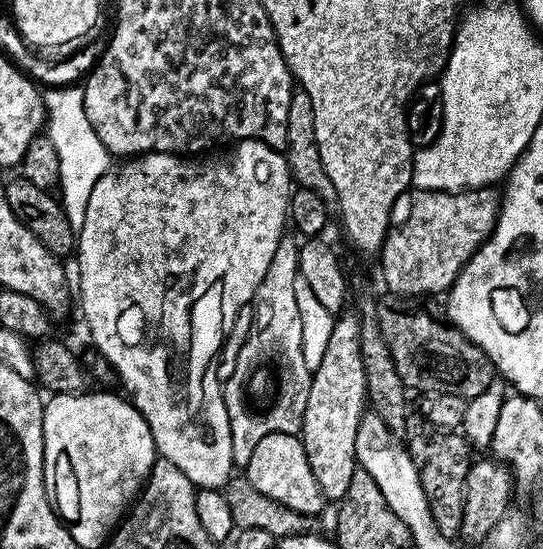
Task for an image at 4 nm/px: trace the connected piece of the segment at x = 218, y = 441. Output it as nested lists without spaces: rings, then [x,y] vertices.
[[[256,139],[238,140],[236,144],[232,146],[232,149],[233,158],[231,158],[230,161],[201,161],[205,159],[190,159],[188,156],[175,153],[151,152],[144,155],[137,155],[132,159],[125,159],[117,163],[121,165],[114,164],[101,176],[99,183],[95,183],[95,191],[91,191],[91,200],[87,203],[87,215],[83,215],[83,227],[75,237],[75,258],[77,257],[77,281],[75,277],[75,285],[76,288],[77,285],[81,288],[81,313],[85,316],[86,323],[89,324],[90,335],[93,336],[93,341],[91,341],[92,348],[99,350],[103,355],[107,355],[107,359],[111,359],[111,367],[117,373],[120,384],[125,384],[126,391],[124,390],[124,392],[127,394],[128,400],[132,401],[135,408],[143,415],[143,419],[151,431],[153,445],[156,447],[158,454],[160,454],[164,460],[175,463],[175,467],[179,467],[179,471],[183,471],[183,475],[187,475],[187,479],[191,479],[191,483],[194,487],[200,487],[202,489],[224,490],[229,478],[234,476],[235,473],[233,448],[231,447],[231,423],[227,415],[227,407],[225,406],[223,383],[216,377],[216,364],[221,349],[224,347],[227,330],[232,327],[233,320],[236,318],[236,315],[238,315],[239,309],[252,302],[253,296],[257,294],[259,283],[263,283],[263,275],[267,275],[267,267],[271,267],[271,258],[275,256],[275,247],[279,247],[281,238],[286,232],[287,218],[289,215],[291,178],[289,175],[289,162],[285,160],[284,152],[272,149],[270,145],[265,145],[262,141]]]

